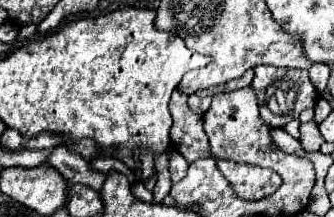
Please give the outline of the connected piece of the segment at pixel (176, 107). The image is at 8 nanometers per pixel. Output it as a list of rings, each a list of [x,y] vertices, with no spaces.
[[[179,89],[173,91],[169,101],[169,111],[173,115],[171,145],[191,163],[199,157],[209,155],[209,141],[203,131],[203,121],[187,107],[187,95]]]

